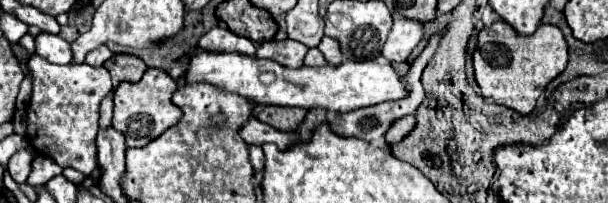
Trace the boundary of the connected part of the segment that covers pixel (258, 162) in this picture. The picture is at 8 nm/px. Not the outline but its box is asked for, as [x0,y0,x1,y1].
[248,147,264,177]

